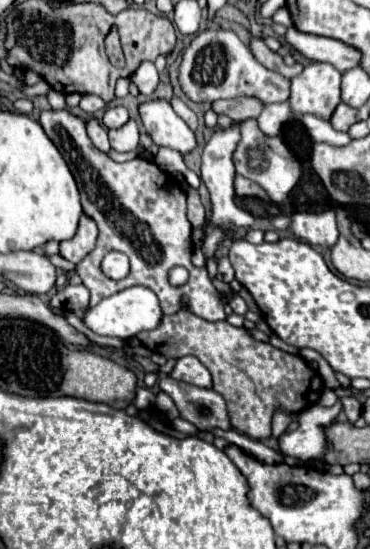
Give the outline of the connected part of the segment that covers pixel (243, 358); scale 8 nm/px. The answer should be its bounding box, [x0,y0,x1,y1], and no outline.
[136,298,324,440]

